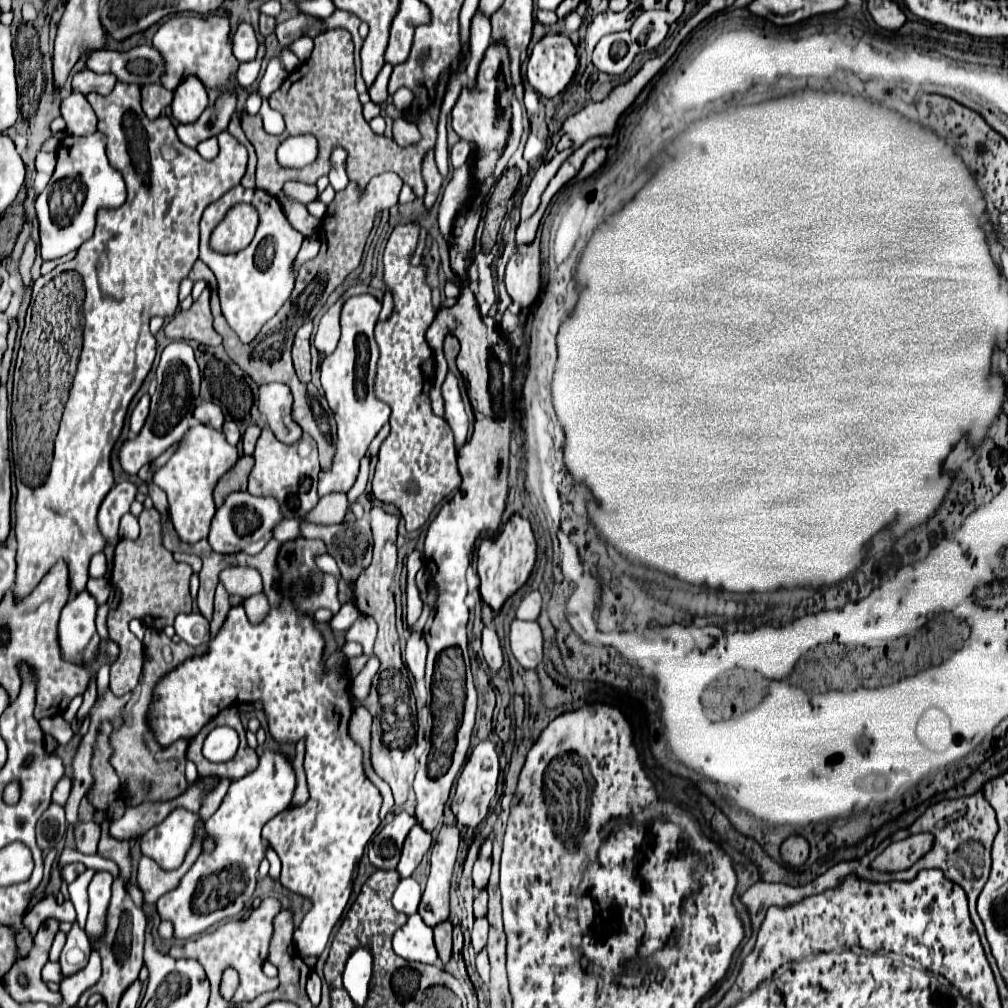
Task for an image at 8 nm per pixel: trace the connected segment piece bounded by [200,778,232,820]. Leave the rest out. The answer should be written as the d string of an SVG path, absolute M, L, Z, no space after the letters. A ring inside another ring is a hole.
M220 778L212 790L206 790L206 794L202 798L202 806L200 806L200 816L204 820L208 820L218 810L218 806L222 804L222 800L224 800L224 796L228 792L230 782L232 782L230 778Z

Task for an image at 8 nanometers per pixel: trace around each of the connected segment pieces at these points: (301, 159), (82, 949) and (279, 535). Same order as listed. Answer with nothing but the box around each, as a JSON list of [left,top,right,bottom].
[[278,134,318,168],[60,922,90,976],[274,520,300,544]]

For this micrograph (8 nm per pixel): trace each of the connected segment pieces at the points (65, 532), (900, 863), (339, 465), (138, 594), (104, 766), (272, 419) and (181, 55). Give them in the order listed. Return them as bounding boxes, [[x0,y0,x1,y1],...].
[[12,84,248,600],[870,832,934,872],[318,294,390,496],[108,508,192,696],[86,720,120,810],[258,384,302,444],[154,16,240,90]]

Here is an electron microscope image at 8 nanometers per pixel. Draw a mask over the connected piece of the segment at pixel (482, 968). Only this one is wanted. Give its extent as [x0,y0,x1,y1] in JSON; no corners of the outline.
[476,950,490,982]

